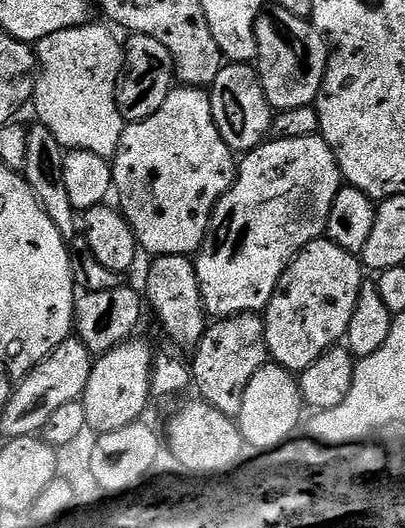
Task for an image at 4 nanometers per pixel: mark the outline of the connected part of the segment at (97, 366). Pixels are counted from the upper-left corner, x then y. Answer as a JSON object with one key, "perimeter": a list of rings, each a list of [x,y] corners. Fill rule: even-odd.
{"perimeter":[[[132,338],[126,344],[118,344],[113,350],[102,353],[92,363],[89,382],[82,394],[87,427],[97,434],[121,430],[136,423],[147,408],[147,399],[152,399],[150,352],[139,338]]]}

